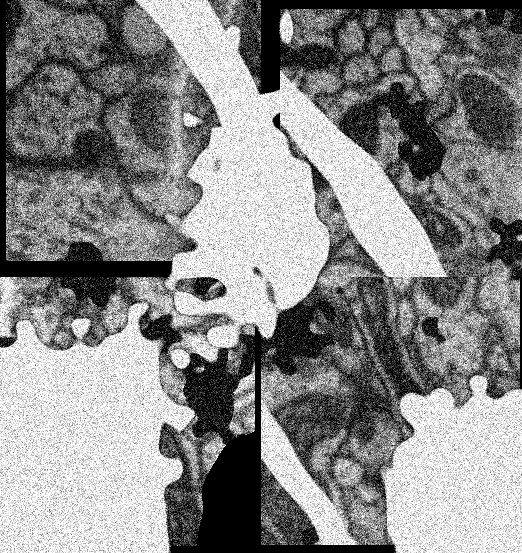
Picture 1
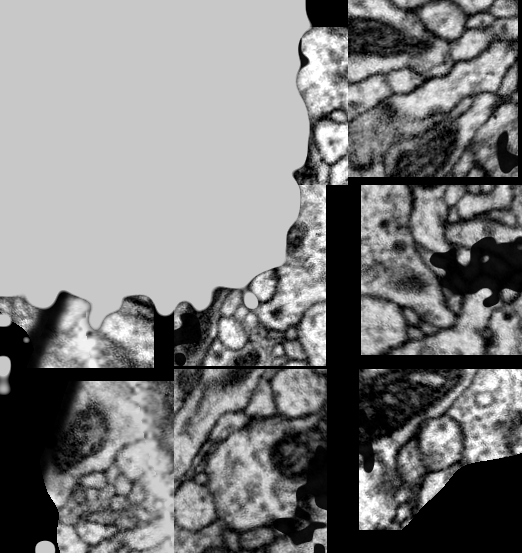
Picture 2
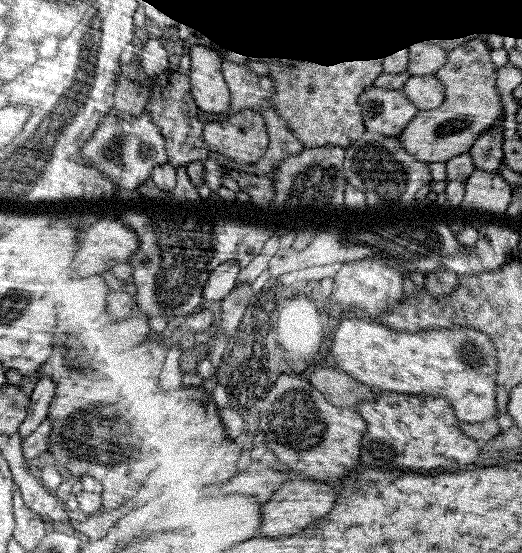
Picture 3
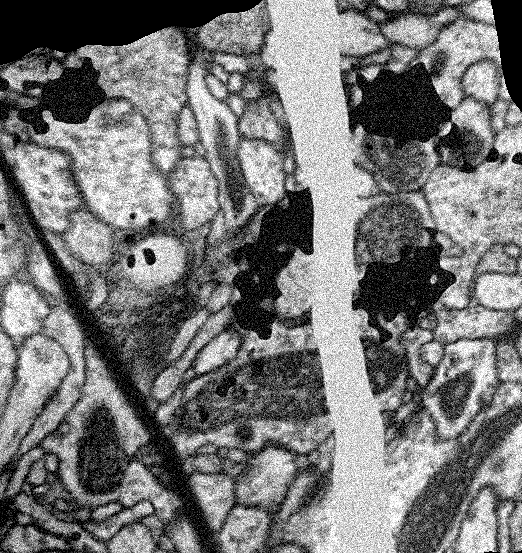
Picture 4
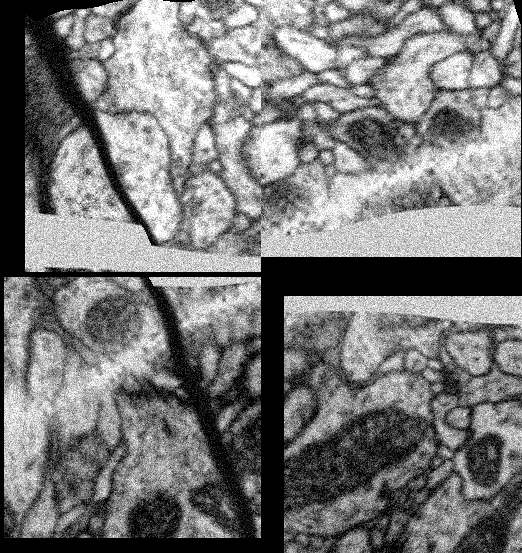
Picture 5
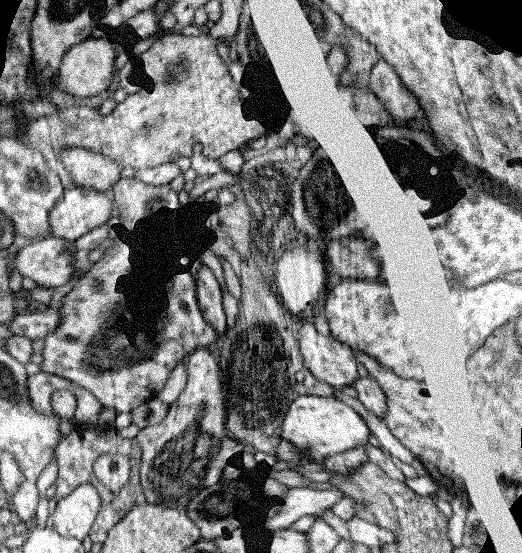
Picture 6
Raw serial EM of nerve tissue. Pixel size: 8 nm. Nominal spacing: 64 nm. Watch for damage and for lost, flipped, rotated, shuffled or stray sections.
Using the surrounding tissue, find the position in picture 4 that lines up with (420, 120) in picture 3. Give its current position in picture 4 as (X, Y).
(449, 96)

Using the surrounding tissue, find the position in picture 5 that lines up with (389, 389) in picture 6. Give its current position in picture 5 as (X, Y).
(185, 140)

